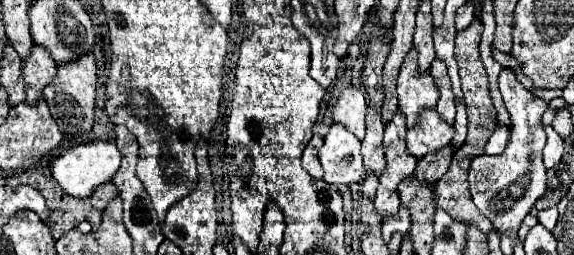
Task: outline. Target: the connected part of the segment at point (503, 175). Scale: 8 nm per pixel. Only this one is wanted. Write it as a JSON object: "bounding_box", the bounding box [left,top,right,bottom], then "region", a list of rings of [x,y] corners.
{"bounding_box":[468,69,548,233],"region":[[[510,69],[500,71],[498,85],[504,97],[504,105],[512,117],[510,143],[502,155],[482,155],[472,159],[468,181],[470,181],[470,193],[474,205],[494,223],[498,231],[512,233],[520,227],[522,219],[530,213],[536,199],[540,199],[546,191],[546,167],[542,163],[546,133],[542,129],[540,117],[546,111],[548,103],[526,91],[522,83],[516,79],[514,71]]]}

